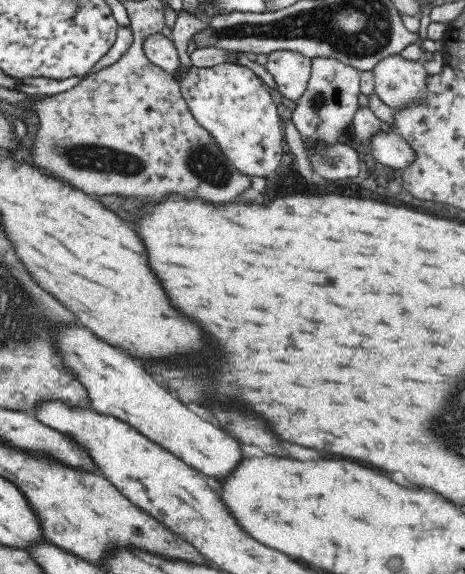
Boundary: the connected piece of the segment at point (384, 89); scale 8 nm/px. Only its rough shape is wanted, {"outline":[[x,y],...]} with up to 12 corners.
{"outline":[[387,55],[375,65],[374,88],[391,109],[425,91],[421,60]]}

